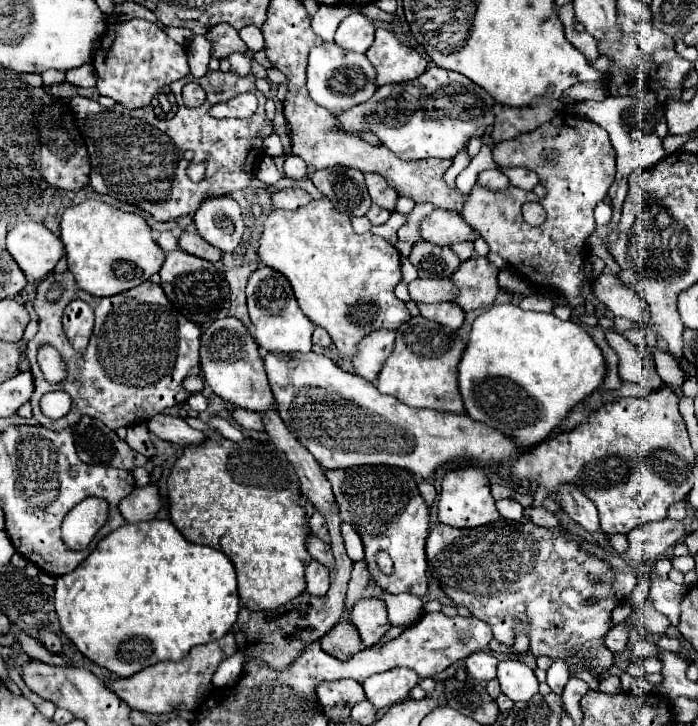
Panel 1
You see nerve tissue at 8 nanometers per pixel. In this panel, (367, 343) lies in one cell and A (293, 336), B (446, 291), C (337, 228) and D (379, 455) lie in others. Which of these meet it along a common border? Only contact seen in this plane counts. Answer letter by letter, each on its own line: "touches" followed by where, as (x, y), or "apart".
A: apart
B: apart
C: touches (368, 334)
D: touches (363, 377)

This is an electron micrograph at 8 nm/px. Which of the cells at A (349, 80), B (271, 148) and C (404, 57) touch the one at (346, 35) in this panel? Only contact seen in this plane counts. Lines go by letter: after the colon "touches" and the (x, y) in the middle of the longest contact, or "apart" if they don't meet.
A: touches (347, 50)
B: apart
C: touches (372, 42)

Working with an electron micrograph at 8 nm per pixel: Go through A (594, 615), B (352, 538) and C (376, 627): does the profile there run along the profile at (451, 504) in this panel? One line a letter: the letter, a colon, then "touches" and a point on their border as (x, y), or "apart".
A: touches (468, 527)
B: apart
C: apart

